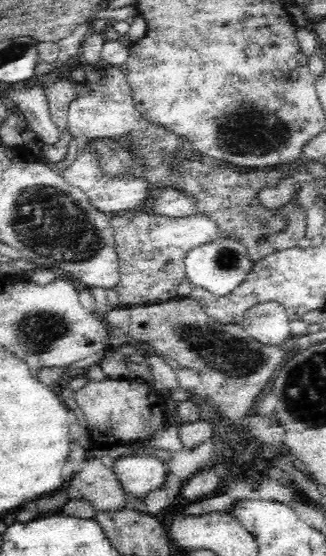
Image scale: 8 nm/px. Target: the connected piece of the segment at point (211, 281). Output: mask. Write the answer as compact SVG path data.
M232 233L220 234L211 241L197 246L186 256L186 277L196 285L200 285L214 294L230 294L245 279L253 260L249 257L248 249L240 238Z

